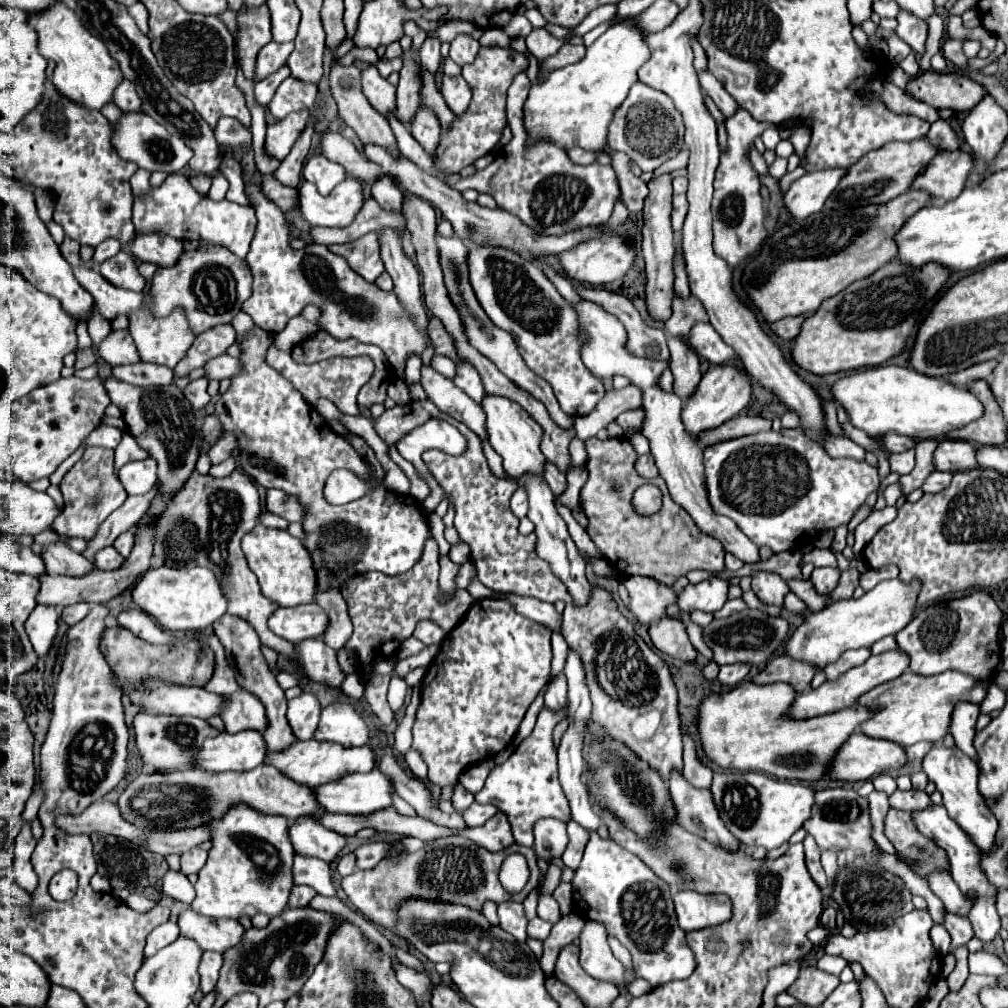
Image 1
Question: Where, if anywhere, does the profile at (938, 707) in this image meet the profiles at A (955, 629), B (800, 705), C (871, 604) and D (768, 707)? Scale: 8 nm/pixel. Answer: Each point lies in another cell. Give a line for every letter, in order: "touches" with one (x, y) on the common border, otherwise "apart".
A: touches (946, 671)
B: touches (879, 684)
C: apart
D: touches (867, 709)

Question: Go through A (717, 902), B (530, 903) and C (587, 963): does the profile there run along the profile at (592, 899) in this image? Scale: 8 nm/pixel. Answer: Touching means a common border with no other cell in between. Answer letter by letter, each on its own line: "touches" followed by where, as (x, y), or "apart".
A: touches (676, 914)
B: apart
C: touches (601, 923)

